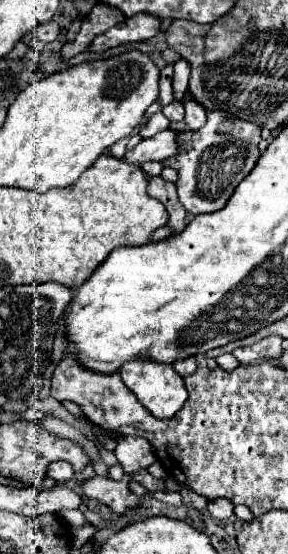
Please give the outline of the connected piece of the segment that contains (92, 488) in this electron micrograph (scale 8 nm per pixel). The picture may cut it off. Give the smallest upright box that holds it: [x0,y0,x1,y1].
[82,475,140,520]

